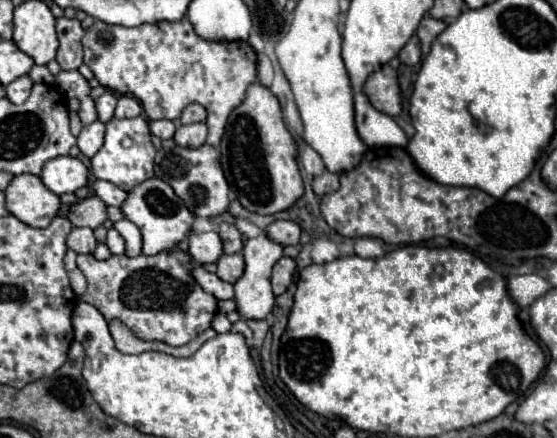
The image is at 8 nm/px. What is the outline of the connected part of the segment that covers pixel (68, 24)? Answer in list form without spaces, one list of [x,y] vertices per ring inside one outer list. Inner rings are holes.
[[[59,18],[57,20],[57,38],[61,42],[59,52],[57,52],[57,62],[61,64],[63,70],[75,70],[83,64],[83,28],[77,18]]]

